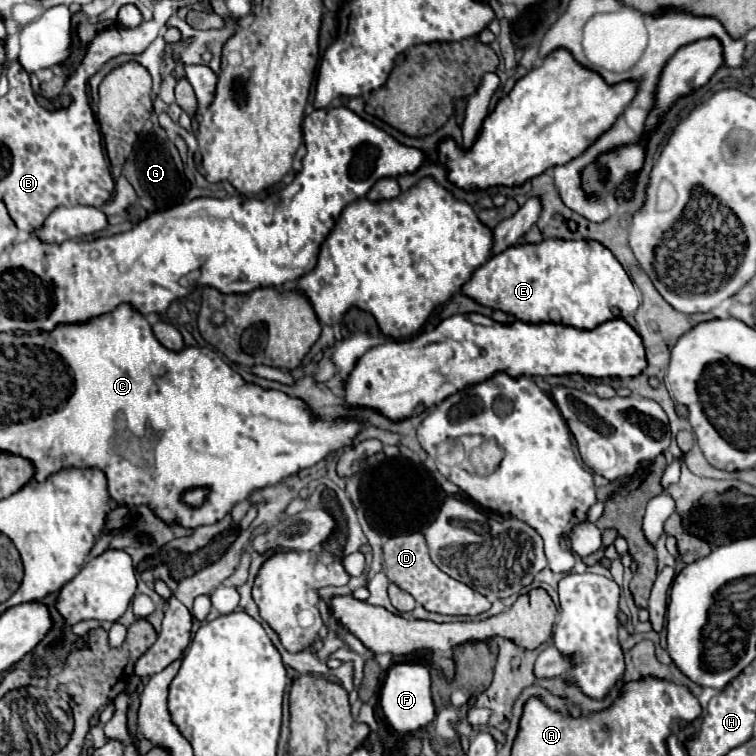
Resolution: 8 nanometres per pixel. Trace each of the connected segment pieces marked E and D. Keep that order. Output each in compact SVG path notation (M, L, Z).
M545 239L541 243L523 243L513 245L499 255L493 255L477 267L471 279L461 287L461 293L475 299L479 305L501 309L509 315L515 315L527 323L561 323L577 329L595 329L597 325L611 319L625 319L635 313L641 303L641 291L629 279L623 265L613 257L613 253L601 245L587 245L585 241L567 241L567 239Z
M421 533L389 537L383 543L383 559L385 559L389 581L399 585L409 595L413 595L415 601L423 605L427 611L435 611L443 615L479 615L491 607L491 603L483 595L473 591L465 583L451 579L431 561L425 537Z

